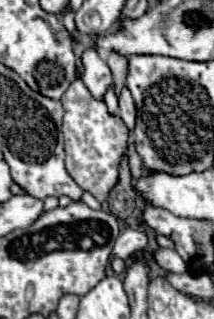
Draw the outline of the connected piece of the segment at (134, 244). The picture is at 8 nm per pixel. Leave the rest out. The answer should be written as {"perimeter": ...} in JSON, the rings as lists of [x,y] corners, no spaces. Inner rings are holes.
{"perimeter":[[[124,229],[118,237],[118,241],[112,247],[112,257],[120,257],[120,259],[128,259],[132,257],[132,253],[142,251],[148,243],[148,237],[142,229]]]}

